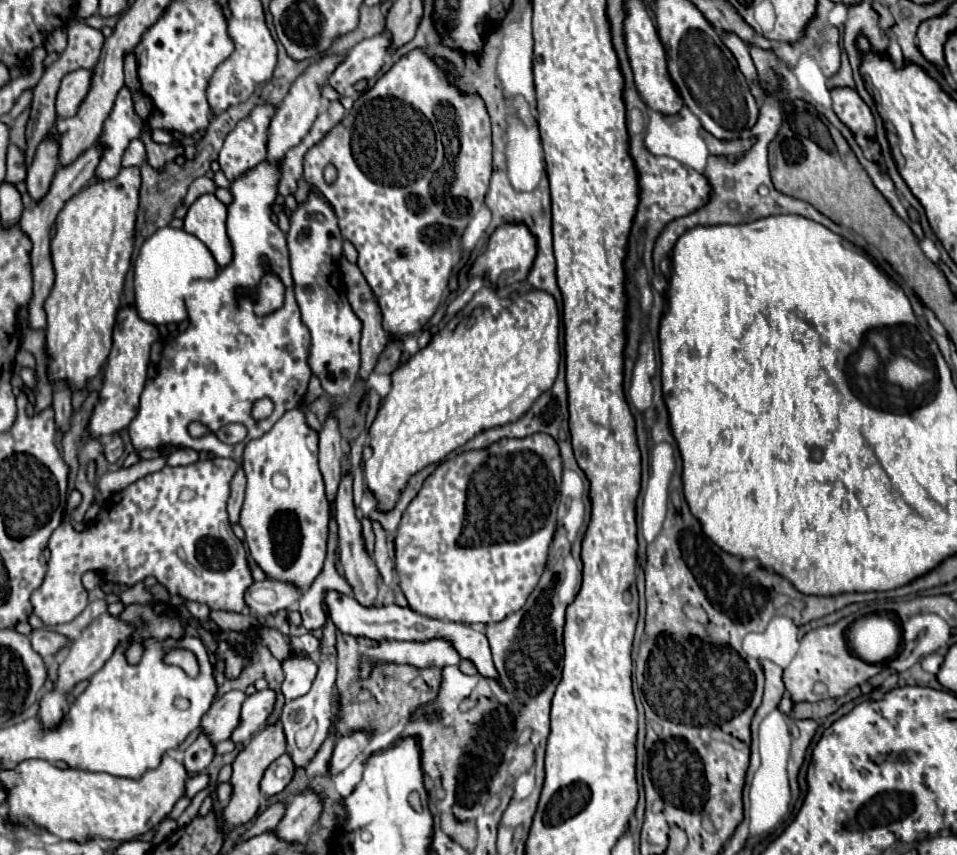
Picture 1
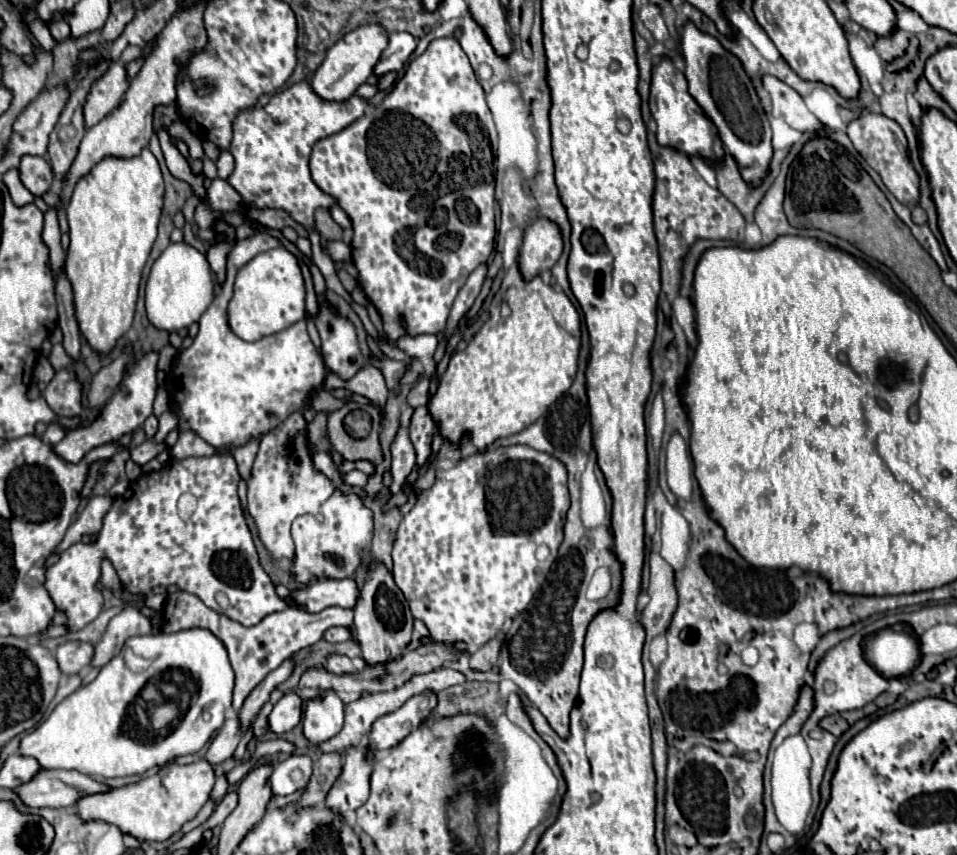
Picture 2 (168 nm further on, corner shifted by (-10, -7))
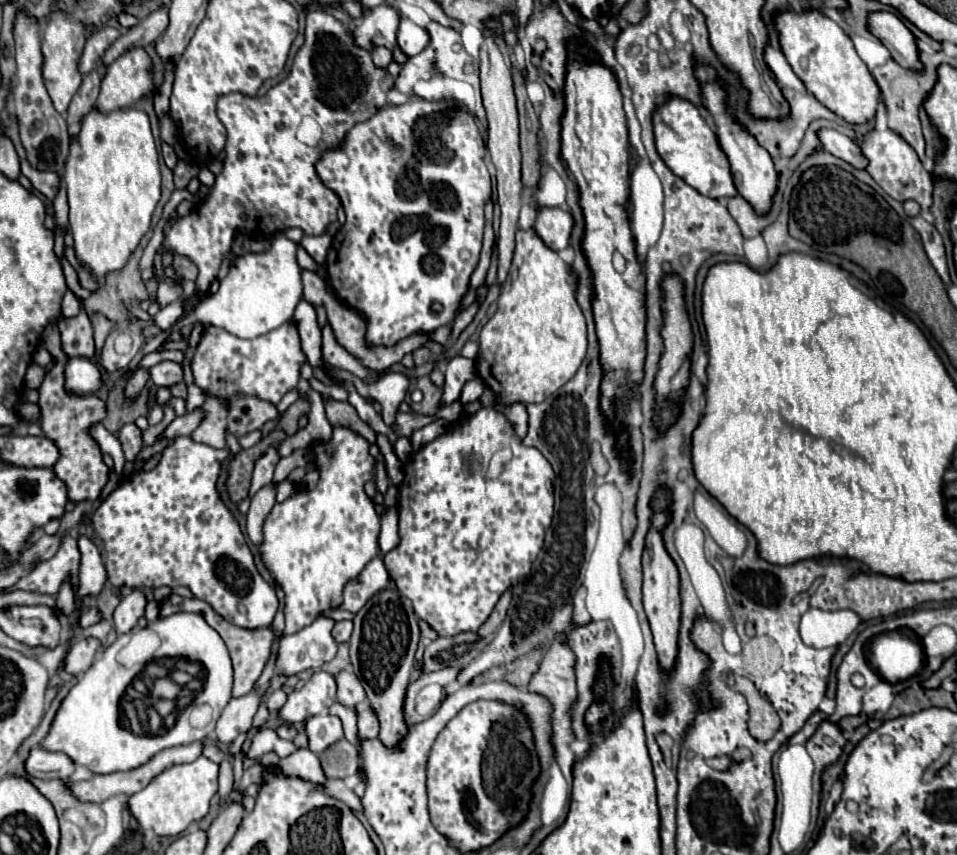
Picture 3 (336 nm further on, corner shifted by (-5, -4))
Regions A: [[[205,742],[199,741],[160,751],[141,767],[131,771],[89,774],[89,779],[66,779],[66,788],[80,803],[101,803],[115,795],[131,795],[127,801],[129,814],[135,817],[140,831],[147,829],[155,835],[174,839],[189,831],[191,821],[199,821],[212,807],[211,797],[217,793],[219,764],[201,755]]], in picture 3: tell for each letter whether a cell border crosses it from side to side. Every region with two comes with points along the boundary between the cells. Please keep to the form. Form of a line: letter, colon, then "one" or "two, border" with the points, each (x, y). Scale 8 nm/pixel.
A: two, border (200, 754), (192, 761), (169, 765), (145, 786), (131, 795)

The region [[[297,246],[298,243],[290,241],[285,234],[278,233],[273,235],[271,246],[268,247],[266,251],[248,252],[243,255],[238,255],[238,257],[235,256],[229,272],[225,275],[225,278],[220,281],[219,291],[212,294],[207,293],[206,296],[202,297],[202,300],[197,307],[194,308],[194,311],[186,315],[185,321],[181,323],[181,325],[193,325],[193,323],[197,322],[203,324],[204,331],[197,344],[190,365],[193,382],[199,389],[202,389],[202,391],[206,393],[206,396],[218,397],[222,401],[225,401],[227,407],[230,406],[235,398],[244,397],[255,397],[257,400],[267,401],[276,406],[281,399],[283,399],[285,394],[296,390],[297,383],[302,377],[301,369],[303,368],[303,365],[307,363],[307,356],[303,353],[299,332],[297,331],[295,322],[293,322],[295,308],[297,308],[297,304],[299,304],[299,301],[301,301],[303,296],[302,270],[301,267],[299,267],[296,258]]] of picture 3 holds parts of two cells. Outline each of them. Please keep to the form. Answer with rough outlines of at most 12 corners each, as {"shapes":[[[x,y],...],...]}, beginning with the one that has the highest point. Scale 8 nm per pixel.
{"shapes":[[[298,243],[235,256],[181,325],[255,339],[293,322]],[[295,322],[255,339],[204,326],[190,369],[206,396],[276,406],[307,356]]]}

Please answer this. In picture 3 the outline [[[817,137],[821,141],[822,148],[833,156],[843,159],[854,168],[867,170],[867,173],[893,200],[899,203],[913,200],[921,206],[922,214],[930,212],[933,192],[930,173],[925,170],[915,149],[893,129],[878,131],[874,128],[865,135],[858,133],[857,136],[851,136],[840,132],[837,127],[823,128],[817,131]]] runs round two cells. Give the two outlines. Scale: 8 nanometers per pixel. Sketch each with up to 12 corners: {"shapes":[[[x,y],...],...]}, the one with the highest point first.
{"shapes":[[[836,127],[819,129],[822,148],[854,168],[866,159],[853,136]],[[893,129],[853,138],[889,197],[930,212],[930,173]]]}

